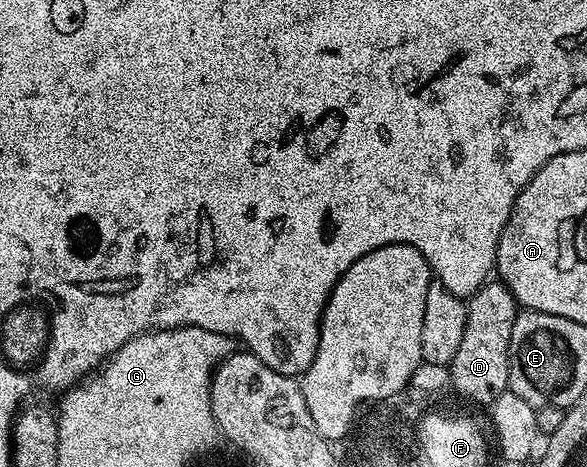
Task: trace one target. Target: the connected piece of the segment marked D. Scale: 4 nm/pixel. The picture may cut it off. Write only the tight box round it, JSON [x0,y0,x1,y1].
[450,279,518,407]

